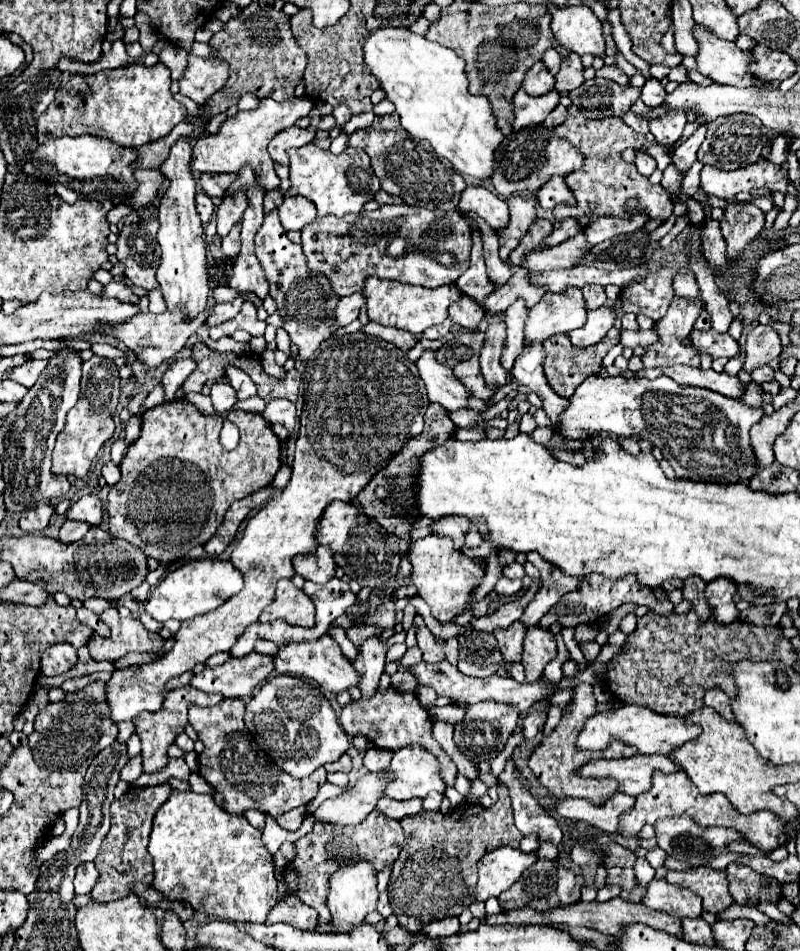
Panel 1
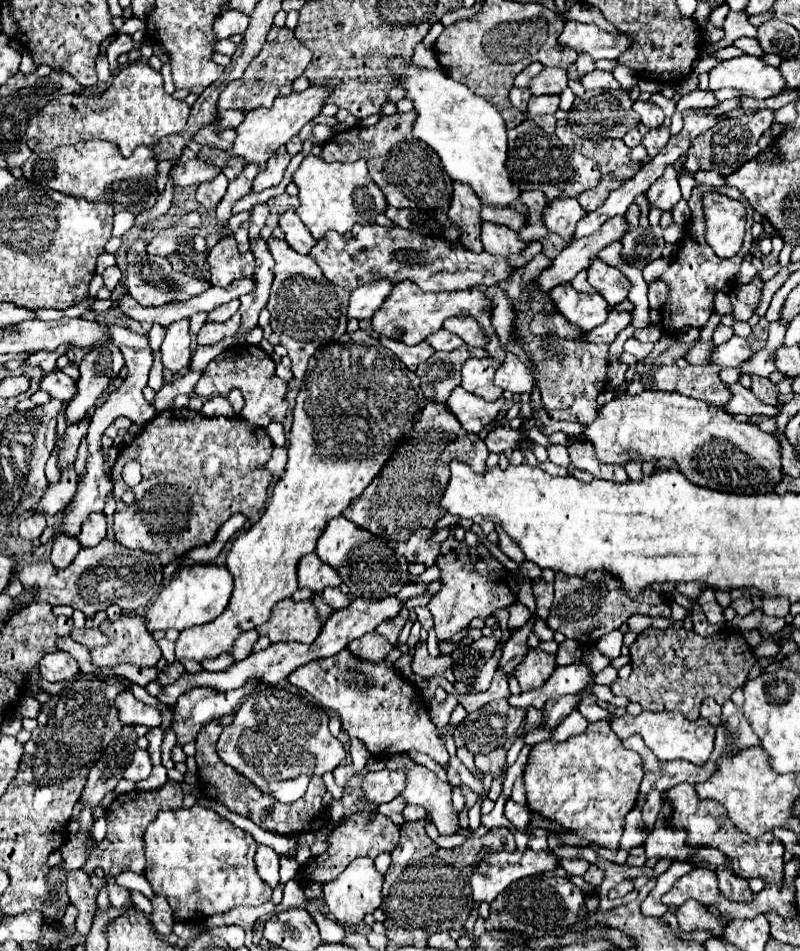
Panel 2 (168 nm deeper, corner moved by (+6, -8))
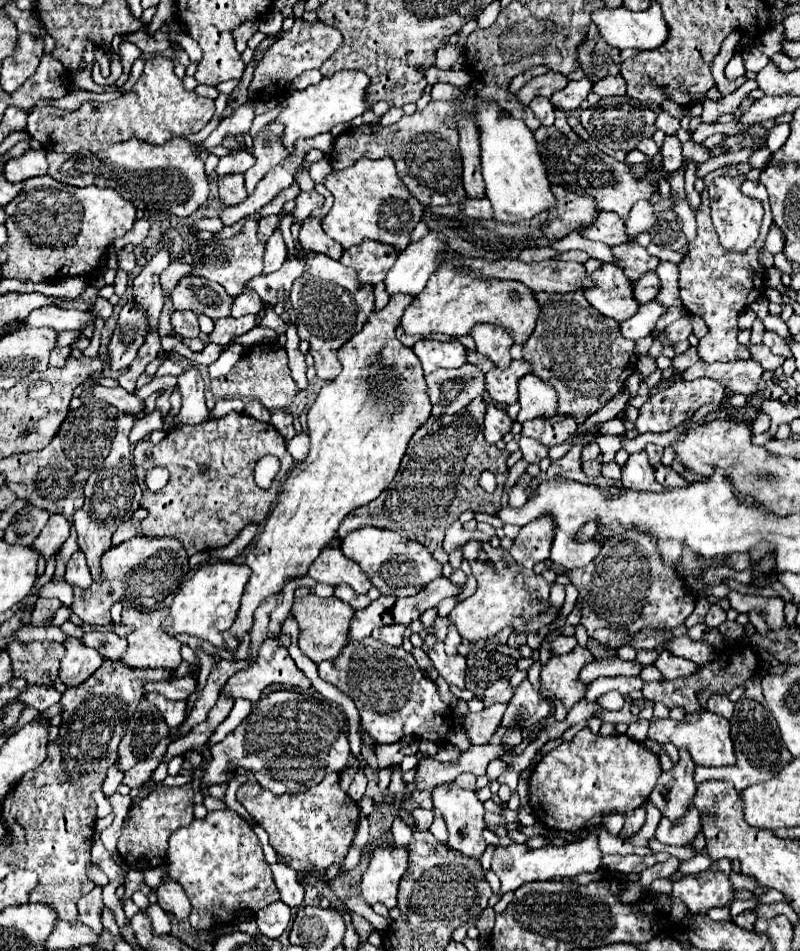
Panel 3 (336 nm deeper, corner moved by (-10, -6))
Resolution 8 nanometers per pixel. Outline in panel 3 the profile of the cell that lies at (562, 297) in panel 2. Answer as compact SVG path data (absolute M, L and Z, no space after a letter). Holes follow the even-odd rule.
M604 263L600 269L590 273L590 279L594 281L594 287L584 289L584 297L598 313L620 323L638 311L630 281L612 263Z

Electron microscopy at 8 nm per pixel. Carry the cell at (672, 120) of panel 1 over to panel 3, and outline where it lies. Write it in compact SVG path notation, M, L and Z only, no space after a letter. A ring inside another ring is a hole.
M668 135L664 139L660 153L664 157L664 169L666 171L676 171L682 165L682 149L680 149L680 141L676 135Z

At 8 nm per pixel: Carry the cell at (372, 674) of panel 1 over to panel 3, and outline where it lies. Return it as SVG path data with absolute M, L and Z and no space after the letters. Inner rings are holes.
M386 625L386 627L380 627L380 629L374 629L372 631L372 637L386 643L386 645L392 645L392 647L402 647L402 637L404 637L404 625Z

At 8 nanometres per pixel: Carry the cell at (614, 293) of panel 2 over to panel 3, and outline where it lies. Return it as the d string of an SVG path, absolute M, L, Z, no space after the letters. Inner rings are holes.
M644 273L638 281L634 281L632 285L632 295L634 299L642 305L642 303L648 303L656 297L660 289L660 281L658 281L658 275L656 273Z

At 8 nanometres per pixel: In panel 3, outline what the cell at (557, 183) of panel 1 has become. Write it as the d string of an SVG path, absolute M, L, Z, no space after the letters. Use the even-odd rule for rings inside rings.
M600 211L600 215L596 215L596 223L592 223L592 227L580 227L578 233L586 239L602 241L610 247L626 241L624 219L620 219L618 215L612 215L610 211Z

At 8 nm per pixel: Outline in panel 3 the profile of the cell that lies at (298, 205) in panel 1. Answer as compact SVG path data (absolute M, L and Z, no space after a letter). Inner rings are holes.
M308 217L302 221L298 241L300 241L300 247L304 247L306 251L324 253L332 259L340 259L340 255L342 255L342 247L334 239L328 239L328 235L324 233L324 229L320 225L320 219L316 219L316 217Z

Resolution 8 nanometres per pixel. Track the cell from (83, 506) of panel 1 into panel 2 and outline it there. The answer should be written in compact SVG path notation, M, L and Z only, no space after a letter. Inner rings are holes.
M92 513L86 523L84 523L84 529L78 537L80 545L82 547L94 547L98 545L108 533L108 525L106 525L106 515L104 513Z

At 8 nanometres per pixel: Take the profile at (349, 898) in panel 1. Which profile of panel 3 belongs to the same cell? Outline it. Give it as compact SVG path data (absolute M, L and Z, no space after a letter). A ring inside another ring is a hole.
M376 847L368 871L362 875L358 889L368 905L384 903L388 909L396 907L398 881L408 867L406 849Z

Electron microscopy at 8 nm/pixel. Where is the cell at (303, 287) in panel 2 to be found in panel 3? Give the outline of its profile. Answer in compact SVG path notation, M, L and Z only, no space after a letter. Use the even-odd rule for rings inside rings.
M302 249L300 259L308 263L308 271L304 271L304 275L296 279L296 283L292 285L290 303L294 309L298 335L300 339L310 343L310 355L314 357L318 377L324 381L332 381L340 373L336 351L366 323L368 315L374 309L374 289L370 285L362 285L356 279L352 267L344 267L340 261L334 261L326 255L306 253L310 251Z

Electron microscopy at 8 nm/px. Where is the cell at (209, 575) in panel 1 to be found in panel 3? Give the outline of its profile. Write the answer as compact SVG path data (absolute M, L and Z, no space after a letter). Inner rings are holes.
M218 561L206 563L196 573L186 580L175 593L174 601L170 605L170 619L164 621L162 629L168 635L188 633L198 639L208 639L216 647L222 647L222 631L226 631L236 617L238 611L238 591L244 591L250 579L250 569L246 565L238 565L232 561Z

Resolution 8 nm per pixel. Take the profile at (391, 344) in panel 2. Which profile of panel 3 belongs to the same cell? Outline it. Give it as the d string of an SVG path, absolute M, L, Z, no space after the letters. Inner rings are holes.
M420 339L412 347L412 351L420 359L426 375L440 367L460 367L466 363L466 349L458 341L440 343L440 341L432 341L432 339Z

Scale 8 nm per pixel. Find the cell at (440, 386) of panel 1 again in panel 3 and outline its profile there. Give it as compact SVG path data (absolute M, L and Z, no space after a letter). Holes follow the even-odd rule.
M486 403L486 415L484 415L484 435L488 443L496 443L512 429L512 419L504 409L498 409L492 403Z

